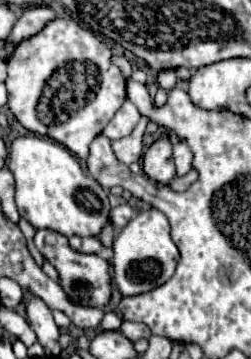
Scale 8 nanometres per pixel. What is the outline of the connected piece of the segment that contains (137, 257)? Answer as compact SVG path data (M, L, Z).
M157 209L143 211L131 223L127 223L127 227L123 227L123 231L113 241L113 249L113 277L123 297L141 295L167 283L173 277L179 259L177 245L169 235L169 221Z

